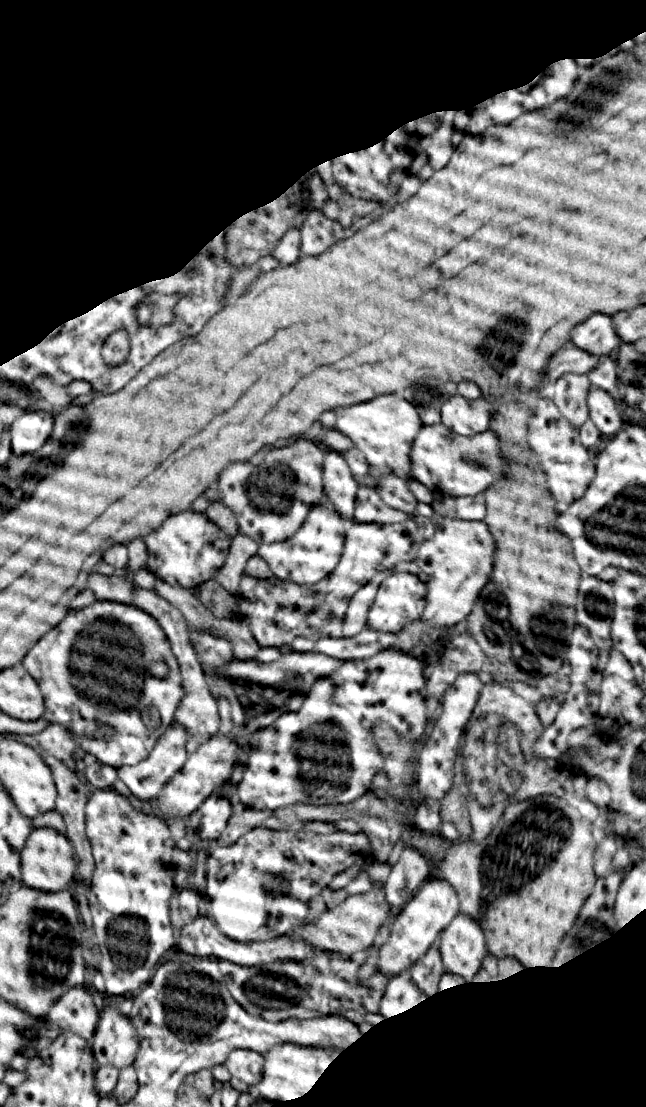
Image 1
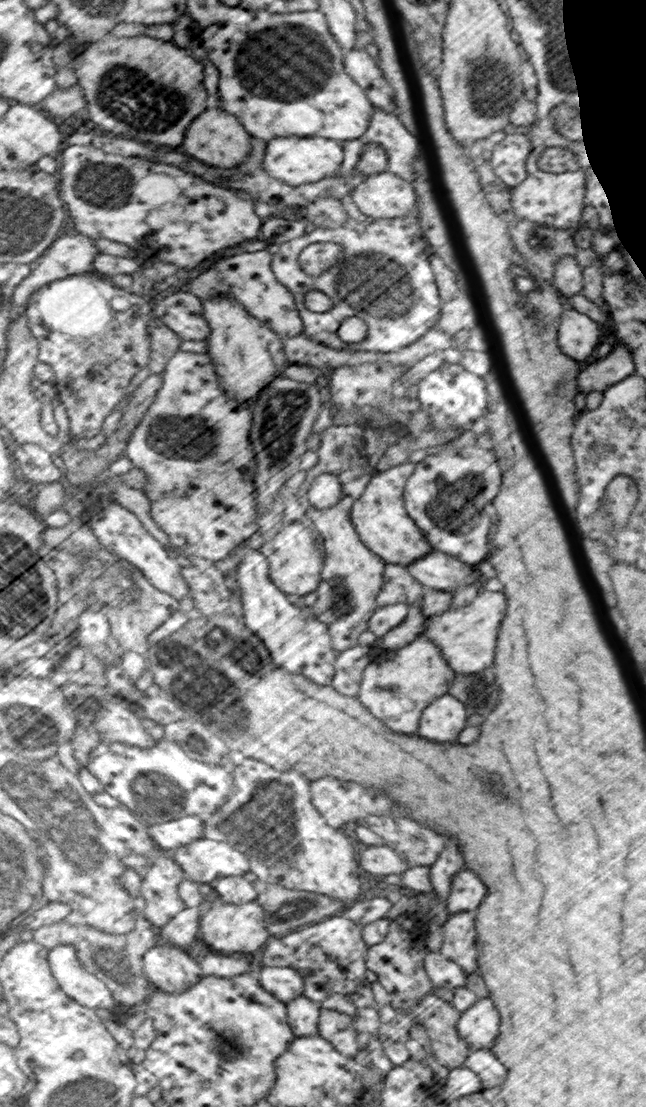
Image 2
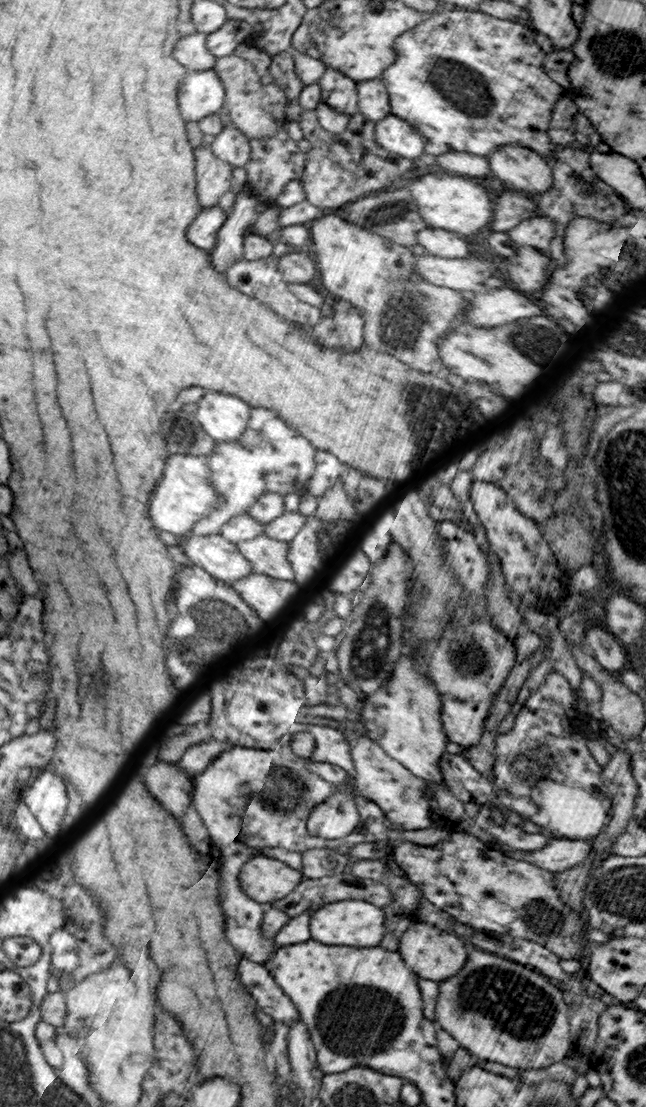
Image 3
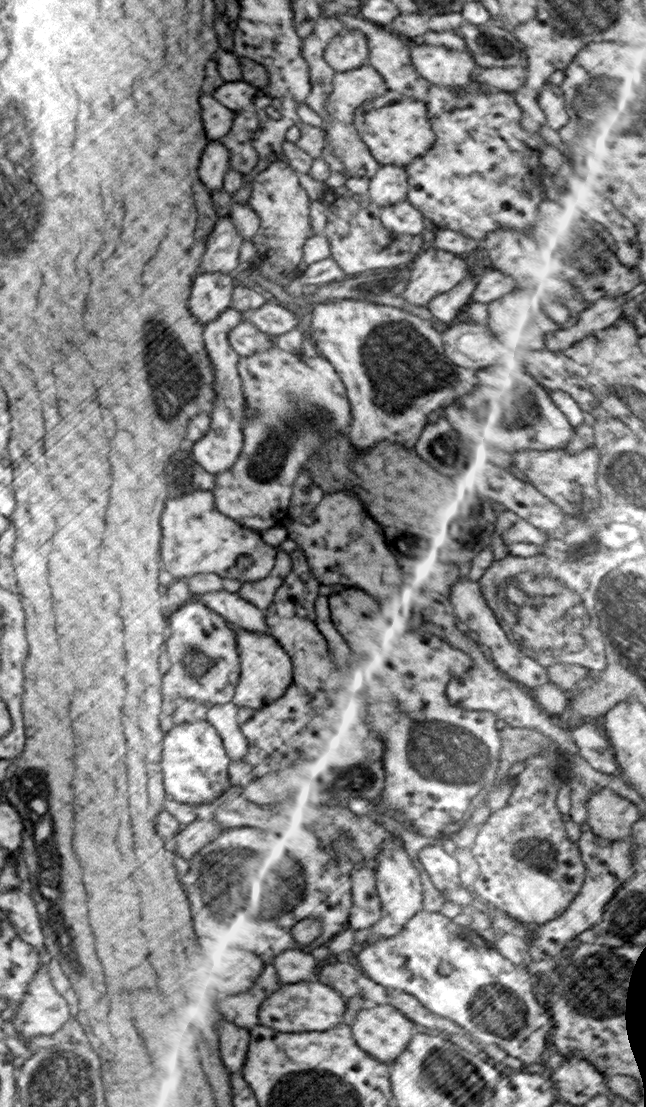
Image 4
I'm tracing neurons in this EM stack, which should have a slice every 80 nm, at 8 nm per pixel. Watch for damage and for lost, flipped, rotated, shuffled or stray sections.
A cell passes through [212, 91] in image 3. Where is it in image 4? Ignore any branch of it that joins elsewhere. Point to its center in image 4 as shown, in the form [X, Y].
[213, 164]

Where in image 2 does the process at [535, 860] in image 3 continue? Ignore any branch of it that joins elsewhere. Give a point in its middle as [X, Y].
[75, 254]

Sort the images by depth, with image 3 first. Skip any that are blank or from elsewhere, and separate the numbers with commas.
3, 2, 1, 4

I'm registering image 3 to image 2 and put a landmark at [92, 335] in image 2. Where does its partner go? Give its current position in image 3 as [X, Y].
[551, 780]

